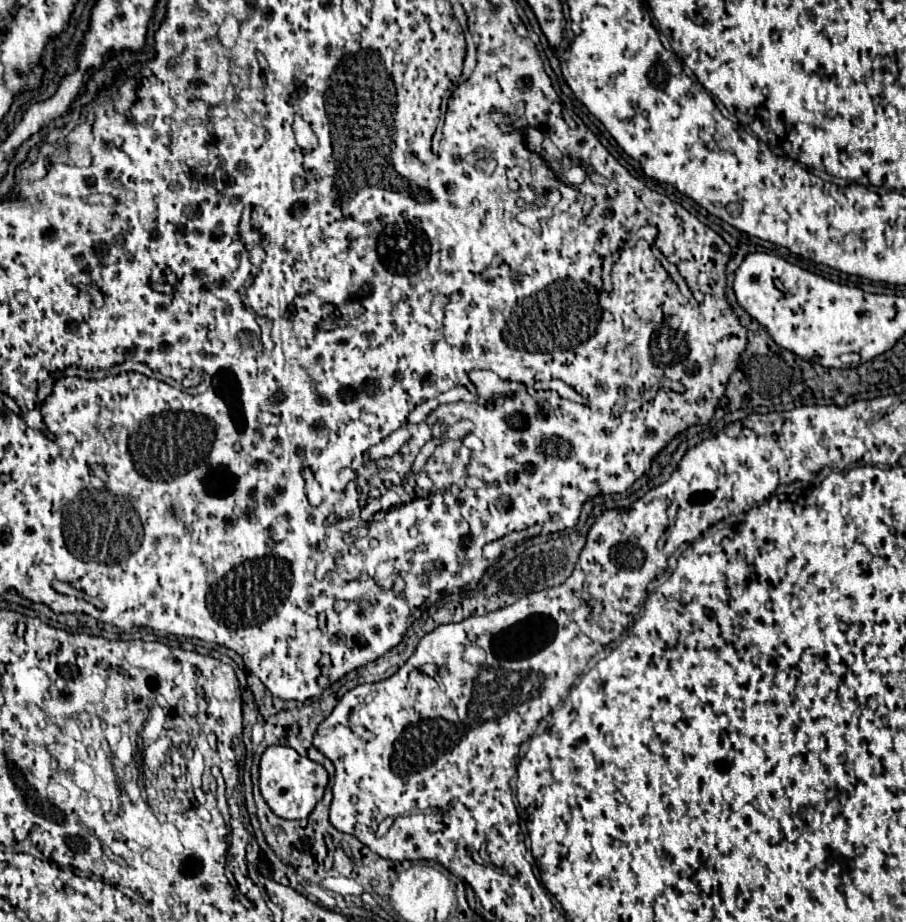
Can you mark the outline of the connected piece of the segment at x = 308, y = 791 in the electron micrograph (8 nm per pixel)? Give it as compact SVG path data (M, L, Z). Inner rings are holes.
M268 746L260 758L260 792L270 810L286 820L306 818L318 800L322 800L324 788L328 784L328 774L324 766L300 756L290 746Z

